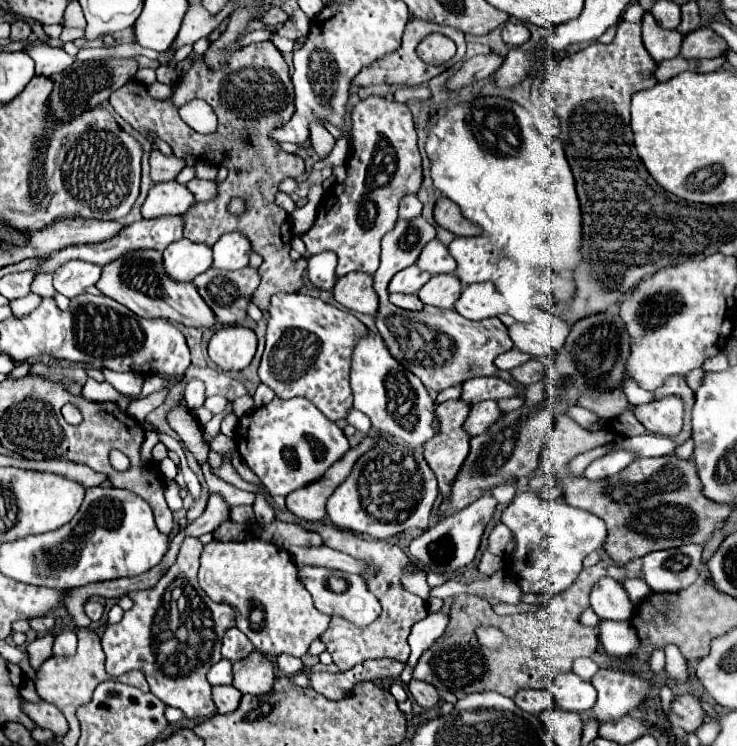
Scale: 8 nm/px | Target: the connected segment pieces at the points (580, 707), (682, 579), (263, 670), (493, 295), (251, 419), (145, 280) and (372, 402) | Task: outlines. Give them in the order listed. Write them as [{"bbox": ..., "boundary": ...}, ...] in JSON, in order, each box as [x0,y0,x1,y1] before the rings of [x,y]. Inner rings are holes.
[{"bbox":[552,672,596,712],"boundary":[[[574,672],[560,674],[552,684],[552,694],[556,698],[556,706],[572,712],[586,712],[596,702],[596,690],[590,682],[582,680]]]},{"bbox":[642,544,702,592],"boundary":[[[686,544],[686,546],[672,548],[672,550],[650,552],[650,554],[646,554],[642,558],[644,560],[644,568],[642,568],[644,580],[648,582],[648,586],[654,592],[678,592],[678,590],[684,590],[690,584],[694,584],[696,578],[698,578],[696,568],[700,566],[700,556],[702,556],[702,546],[698,546],[698,544]]]},{"bbox":[232,652,274,696],"boundary":[[[252,652],[250,656],[234,662],[232,686],[236,686],[242,694],[254,696],[268,694],[272,690],[272,682],[274,682],[274,666],[264,654]]]},{"bbox":[454,282,508,320],"boundary":[[[492,282],[466,286],[454,308],[468,320],[484,320],[508,312],[502,294],[496,292]]]},{"bbox":[238,398,350,496],"boundary":[[[274,398],[270,404],[242,416],[238,420],[238,436],[242,460],[262,480],[270,496],[288,496],[290,492],[316,482],[350,450],[344,432],[304,398]]]},{"bbox":[96,252,218,328],"boundary":[[[132,252],[132,256],[122,256],[120,260],[104,266],[96,288],[142,318],[166,318],[170,322],[192,328],[214,328],[218,324],[216,314],[198,296],[198,290],[192,282],[174,284],[174,280],[168,280],[168,276],[164,276],[160,252]]]},{"bbox":[350,332,434,446],"boundary":[[[370,332],[356,346],[350,372],[354,408],[364,412],[386,438],[402,440],[408,446],[422,446],[434,436],[434,400],[428,396],[424,384],[386,352],[388,348],[382,342],[380,334]]]}]

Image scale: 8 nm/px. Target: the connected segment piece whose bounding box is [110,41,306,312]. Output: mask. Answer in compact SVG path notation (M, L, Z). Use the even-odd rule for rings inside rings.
M262 41L258 43L248 44L242 50L238 50L230 62L220 70L220 72L210 72L206 68L206 64L202 60L196 60L196 64L192 66L192 70L176 82L176 96L172 102L162 102L162 100L154 100L154 98L144 98L144 84L138 80L128 80L122 88L118 88L116 92L112 92L110 96L110 104L112 108L134 128L138 130L146 140L152 142L150 136L156 136L158 140L164 140L166 144L170 144L170 148L174 150L176 158L186 158L186 156L196 156L198 160L206 160L212 162L216 166L226 166L228 168L228 178L220 184L220 192L218 198L206 204L196 204L192 210L188 210L186 214L182 214L182 222L184 222L184 238L192 240L192 242L202 242L206 246L214 246L214 242L226 234L226 232L242 232L244 236L248 236L254 252L258 252L264 262L258 268L262 282L256 288L256 292L252 294L252 304L256 304L262 312L266 312L270 296L276 292L300 292L304 286L302 274L306 270L306 262L304 260L290 260L288 252L290 252L290 242L292 242L292 228L288 221L288 214L275 204L276 194L278 194L278 184L286 178L298 178L306 172L306 164L300 156L292 156L288 152L284 152L280 148L280 144L276 140L272 140L272 132L280 126L284 126L292 114L294 114L294 86L290 80L290 72L288 72L288 64L282 56L282 52L274 46L271 41ZM194 98L202 98L204 102L208 102L212 106L212 110L218 116L218 130L214 134L200 134L196 130L192 130L190 126L184 126L184 120L178 114L178 108L188 104ZM242 168L246 174L234 174L234 170ZM232 196L242 196L248 204L246 212L242 216L232 216L226 212L226 204Z

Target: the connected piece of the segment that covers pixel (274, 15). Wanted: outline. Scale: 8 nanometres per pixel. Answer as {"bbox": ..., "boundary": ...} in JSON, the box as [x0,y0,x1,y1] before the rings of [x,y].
{"bbox":[262,6,288,26],"boundary":[[[270,6],[264,14],[262,14],[262,22],[268,26],[276,26],[276,24],[286,24],[288,22],[288,14],[280,8],[280,6]]]}

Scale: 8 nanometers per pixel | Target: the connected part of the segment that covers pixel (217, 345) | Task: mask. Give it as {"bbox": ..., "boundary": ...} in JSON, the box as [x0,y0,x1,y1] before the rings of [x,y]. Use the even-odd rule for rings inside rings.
{"bbox":[208,326,258,372],"boundary":[[[228,326],[220,328],[208,346],[210,360],[224,372],[244,370],[256,354],[258,338],[250,328]]]}

